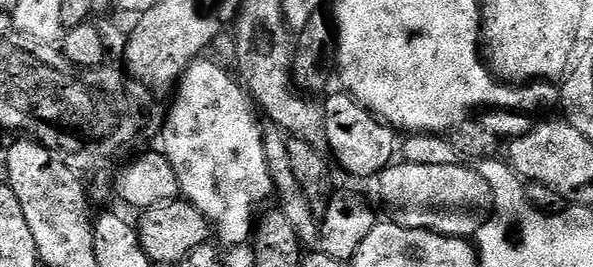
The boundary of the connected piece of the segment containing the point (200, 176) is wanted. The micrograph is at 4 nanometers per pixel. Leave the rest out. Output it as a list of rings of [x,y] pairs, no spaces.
[[[202,61],[191,62],[182,75],[176,90],[176,99],[170,106],[160,130],[160,150],[176,172],[181,197],[206,217],[216,238],[218,234],[217,241],[223,247],[242,246],[245,242],[247,245],[256,230],[254,213],[257,212],[258,206],[264,205],[269,198],[271,201],[276,194],[266,155],[264,126],[263,123],[258,123],[259,107],[245,85],[233,73],[230,75],[224,67],[217,66],[214,62]]]

